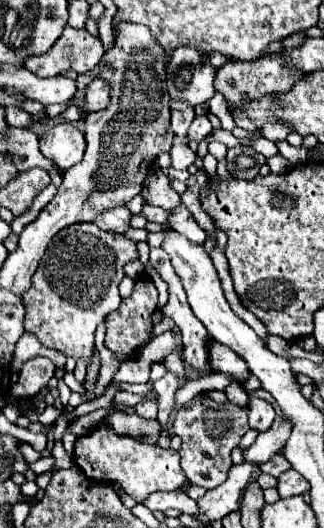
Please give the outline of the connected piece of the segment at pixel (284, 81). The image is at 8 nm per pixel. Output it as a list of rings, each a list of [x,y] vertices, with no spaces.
[[[295,31],[287,37],[281,39],[281,49],[275,51],[275,53],[269,53],[269,55],[263,55],[259,59],[253,59],[253,61],[239,61],[239,59],[229,59],[225,61],[217,71],[215,71],[215,91],[221,93],[225,97],[225,101],[231,105],[231,107],[243,107],[245,103],[249,101],[257,101],[261,97],[281,97],[285,93],[289,93],[293,89],[293,85],[305,77],[305,71],[299,69],[299,67],[289,67],[287,65],[287,59],[283,55],[283,51],[287,49],[295,49],[295,47],[301,47],[305,43],[307,35],[305,31]]]

